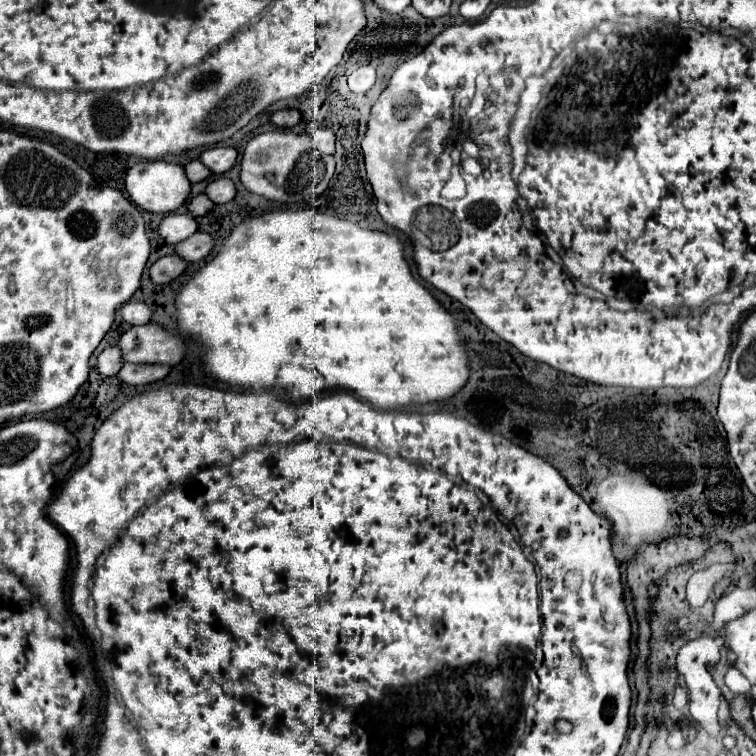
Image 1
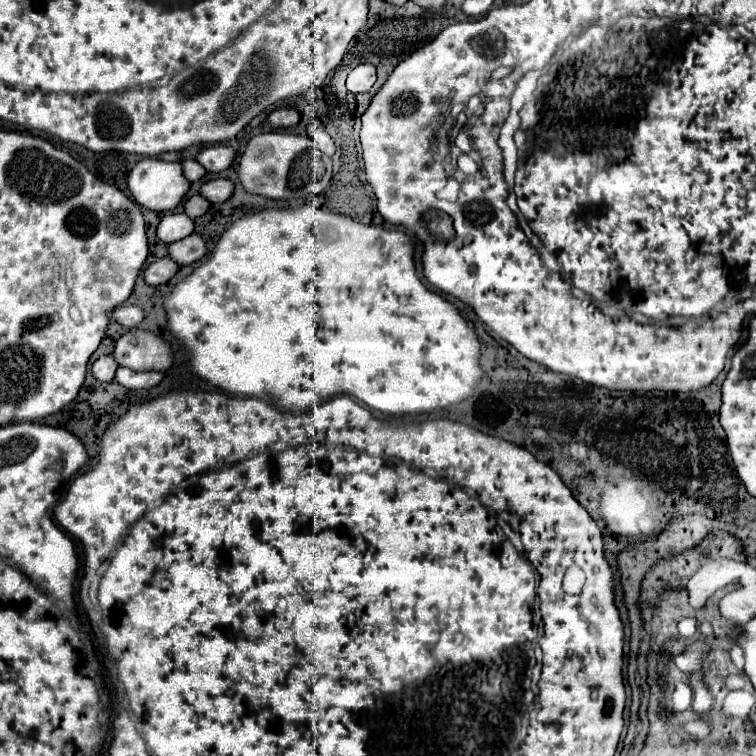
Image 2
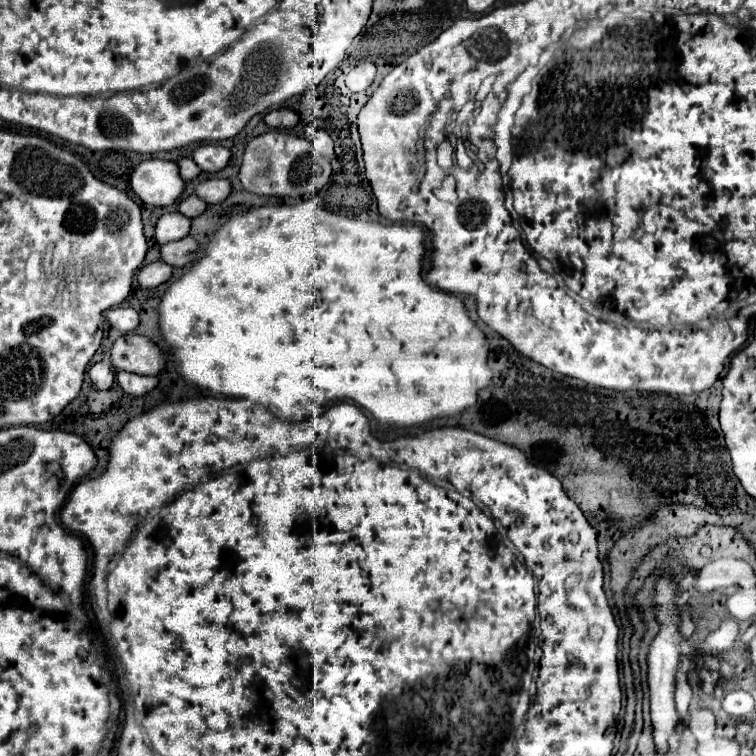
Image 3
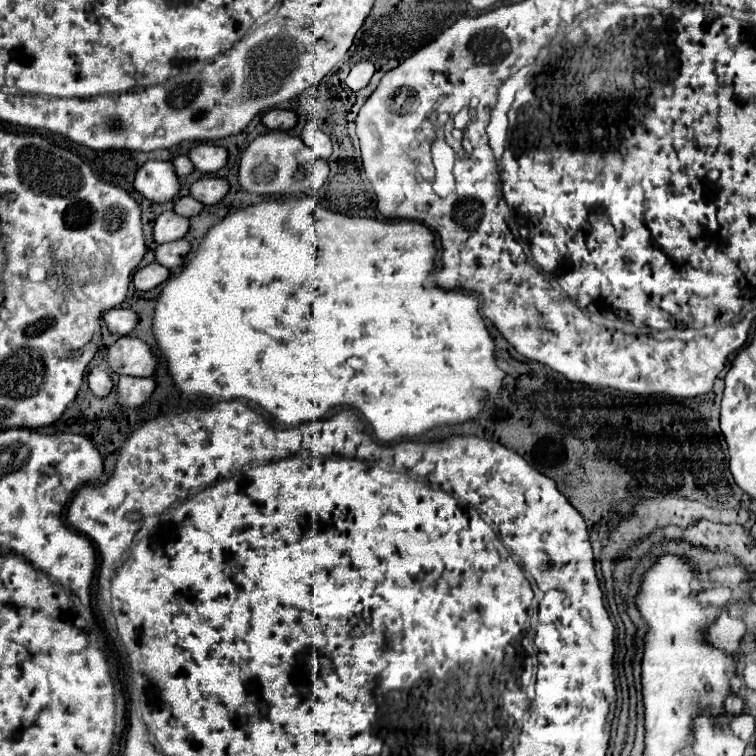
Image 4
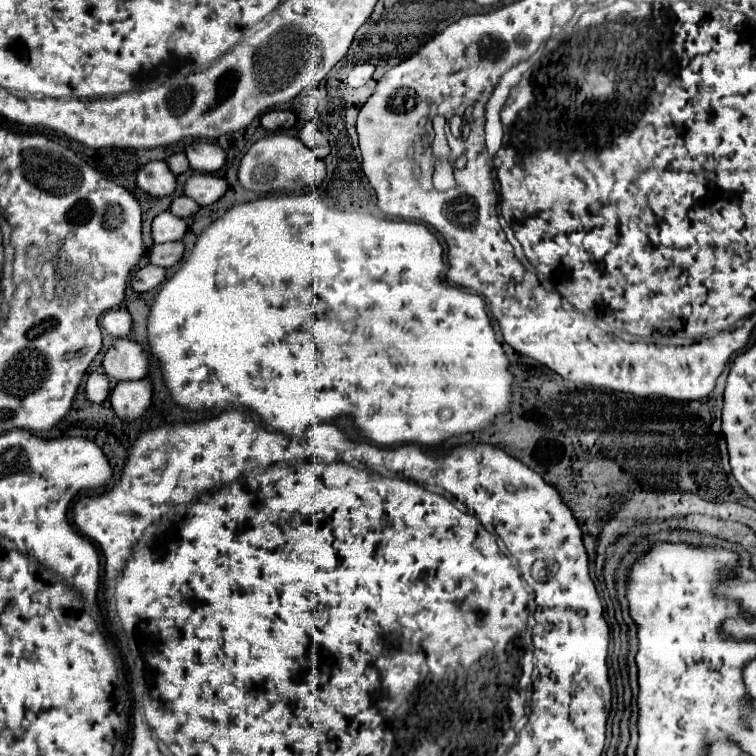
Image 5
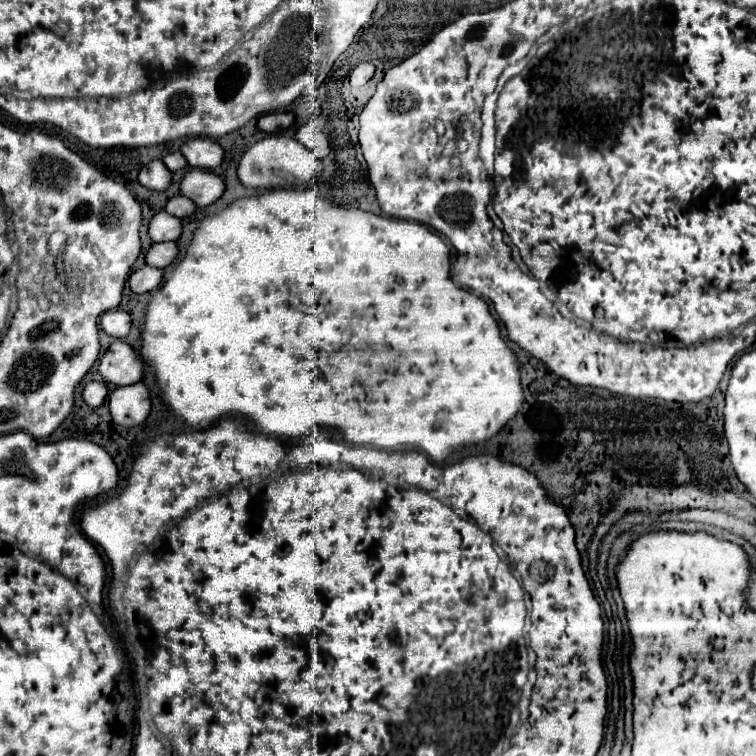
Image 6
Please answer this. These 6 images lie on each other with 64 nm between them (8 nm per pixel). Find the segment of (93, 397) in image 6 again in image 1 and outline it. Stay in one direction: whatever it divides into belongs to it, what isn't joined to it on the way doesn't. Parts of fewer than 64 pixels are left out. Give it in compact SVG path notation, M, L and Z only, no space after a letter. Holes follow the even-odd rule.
M112 346L112 348L106 348L100 356L98 356L98 372L102 376L116 376L118 370L122 368L122 360L120 360L120 350L118 346Z

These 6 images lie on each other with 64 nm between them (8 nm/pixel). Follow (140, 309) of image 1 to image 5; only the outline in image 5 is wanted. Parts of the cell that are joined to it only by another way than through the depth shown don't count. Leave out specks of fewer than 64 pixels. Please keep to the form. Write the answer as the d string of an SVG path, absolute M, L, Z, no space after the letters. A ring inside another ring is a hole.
M108 310L102 318L102 328L114 338L124 338L132 328L132 318L126 310Z

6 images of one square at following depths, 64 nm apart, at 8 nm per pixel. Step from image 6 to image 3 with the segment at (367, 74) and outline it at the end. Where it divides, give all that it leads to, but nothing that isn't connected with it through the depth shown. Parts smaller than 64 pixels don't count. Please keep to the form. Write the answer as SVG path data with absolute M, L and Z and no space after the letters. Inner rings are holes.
M360 62L356 68L352 68L348 72L346 86L352 92L362 92L362 90L366 90L372 84L374 74L376 74L376 66L372 62Z

